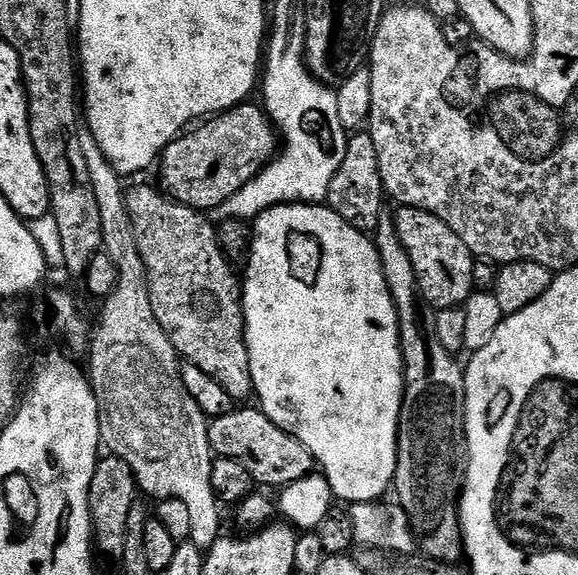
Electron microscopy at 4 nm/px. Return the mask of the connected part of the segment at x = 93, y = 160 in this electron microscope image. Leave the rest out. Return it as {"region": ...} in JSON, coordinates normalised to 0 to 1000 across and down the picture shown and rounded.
{"region":[[[156,230],[137,237],[137,257],[144,257],[144,278],[151,278],[151,301],[157,306],[157,327],[164,327],[164,348],[171,355],[171,383],[178,383],[178,435],[197,456],[204,473],[202,492],[190,515],[180,520],[182,534],[175,539],[175,569],[157,581],[157,600],[152,603],[154,637],[151,656],[164,682],[164,696],[171,703],[171,730],[175,732],[175,765],[180,781],[197,797],[211,797],[237,831],[237,843],[246,861],[260,859],[265,870],[301,866],[317,870],[330,889],[332,948],[349,953],[367,950],[370,939],[384,927],[382,887],[372,856],[365,849],[365,814],[372,791],[362,763],[363,729],[346,713],[344,703],[325,685],[313,652],[315,631],[296,591],[289,591],[289,577],[275,570],[275,557],[268,557],[268,543],[261,543],[261,508],[258,489],[247,466],[247,452],[240,445],[240,424],[234,417],[234,397],[227,390],[227,376],[220,369],[216,341],[218,325],[209,325],[211,304],[189,283],[178,268],[178,257]]]}

